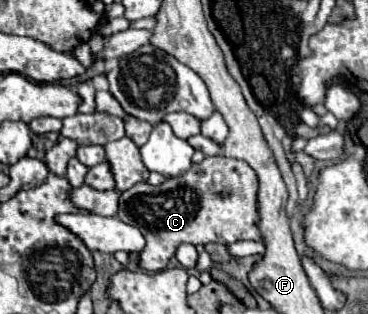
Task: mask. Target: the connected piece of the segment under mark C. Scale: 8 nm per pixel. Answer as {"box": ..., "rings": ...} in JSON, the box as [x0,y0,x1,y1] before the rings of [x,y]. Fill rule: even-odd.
{"box":[117,156,263,272],"rings":[[[211,156],[199,164],[193,164],[191,170],[187,170],[179,178],[169,178],[159,186],[141,182],[141,184],[135,184],[133,188],[121,192],[117,218],[123,220],[125,224],[131,224],[141,230],[141,234],[147,240],[147,246],[143,248],[143,252],[139,256],[139,264],[145,270],[157,272],[167,266],[169,258],[173,258],[175,250],[181,244],[199,246],[199,244],[209,244],[209,242],[233,244],[239,240],[263,240],[263,234],[259,234],[257,192],[259,192],[259,178],[255,178],[255,170],[251,170],[251,166],[247,166],[247,162],[227,158],[227,156]]]}

